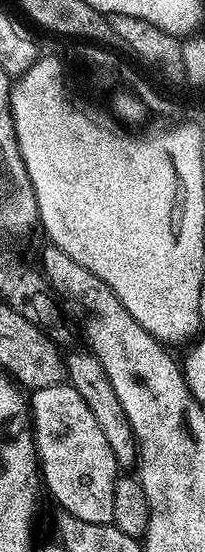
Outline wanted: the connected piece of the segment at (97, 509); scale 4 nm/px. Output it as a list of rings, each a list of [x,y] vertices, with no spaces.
[[[67,381],[50,385],[46,389],[31,392],[30,410],[36,432],[36,450],[38,465],[42,470],[42,481],[47,494],[49,491],[56,498],[55,506],[84,522],[111,524],[114,517],[114,487],[118,478],[118,464],[114,449],[110,449],[94,413],[90,413],[90,405],[82,401],[82,393],[78,393],[78,389],[74,389]]]

